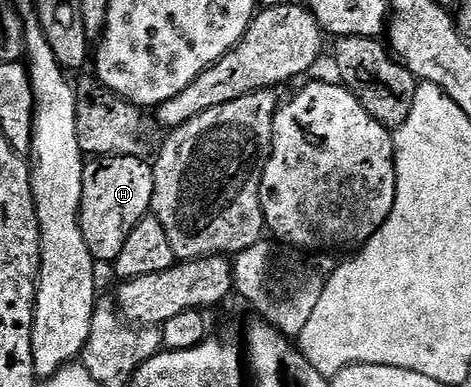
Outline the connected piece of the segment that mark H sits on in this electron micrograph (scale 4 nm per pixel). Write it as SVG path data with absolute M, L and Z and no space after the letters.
M93 157L83 171L81 230L94 262L112 263L123 251L127 235L153 207L153 166L140 157Z

